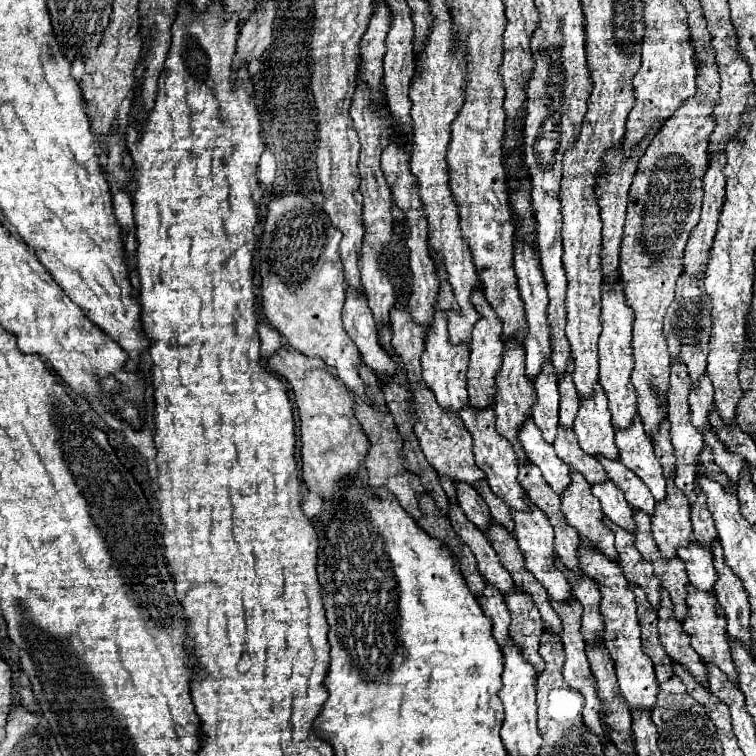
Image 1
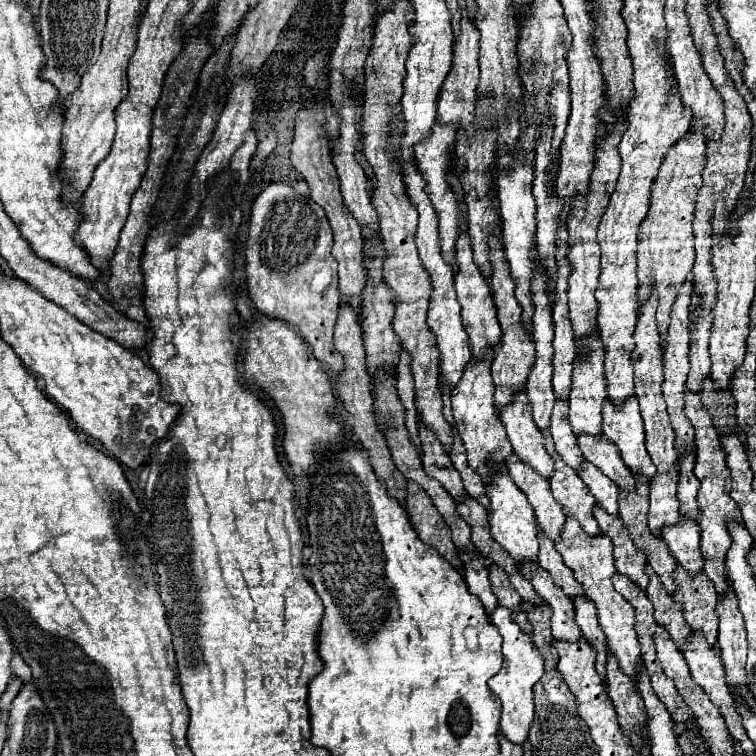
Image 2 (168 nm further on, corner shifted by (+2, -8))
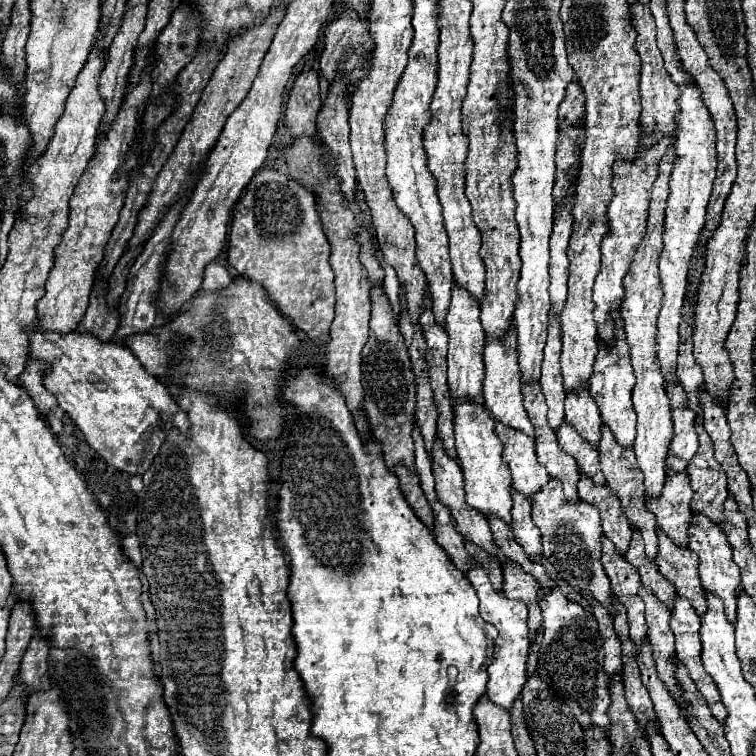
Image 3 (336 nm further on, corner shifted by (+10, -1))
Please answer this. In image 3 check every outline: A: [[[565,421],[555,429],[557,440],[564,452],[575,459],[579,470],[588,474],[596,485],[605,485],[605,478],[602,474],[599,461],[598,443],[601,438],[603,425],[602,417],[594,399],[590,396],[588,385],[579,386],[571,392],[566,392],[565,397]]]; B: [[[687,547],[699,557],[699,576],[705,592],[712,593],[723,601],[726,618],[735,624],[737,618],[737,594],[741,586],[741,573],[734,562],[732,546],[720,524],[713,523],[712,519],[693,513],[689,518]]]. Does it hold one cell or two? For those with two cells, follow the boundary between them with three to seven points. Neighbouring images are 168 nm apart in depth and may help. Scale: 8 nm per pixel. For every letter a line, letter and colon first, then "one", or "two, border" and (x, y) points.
A: two, border (565, 420), (580, 434), (596, 448)
B: one

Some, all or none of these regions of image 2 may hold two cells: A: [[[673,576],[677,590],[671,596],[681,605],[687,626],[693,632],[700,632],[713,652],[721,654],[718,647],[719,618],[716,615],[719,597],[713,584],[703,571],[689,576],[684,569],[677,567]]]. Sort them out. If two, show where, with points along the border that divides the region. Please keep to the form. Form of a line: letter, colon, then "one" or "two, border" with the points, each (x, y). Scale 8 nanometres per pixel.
A: one

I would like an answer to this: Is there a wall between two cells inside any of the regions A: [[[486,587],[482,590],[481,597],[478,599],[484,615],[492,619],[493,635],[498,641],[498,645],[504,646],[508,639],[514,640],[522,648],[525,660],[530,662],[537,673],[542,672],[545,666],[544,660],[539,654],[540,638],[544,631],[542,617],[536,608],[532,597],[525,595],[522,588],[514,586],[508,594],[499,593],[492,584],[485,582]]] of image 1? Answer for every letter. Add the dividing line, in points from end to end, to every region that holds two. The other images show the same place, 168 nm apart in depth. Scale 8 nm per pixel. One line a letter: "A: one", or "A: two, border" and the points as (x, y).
A: two, border (504, 594), (503, 601), (510, 618), (508, 626), (510, 638)

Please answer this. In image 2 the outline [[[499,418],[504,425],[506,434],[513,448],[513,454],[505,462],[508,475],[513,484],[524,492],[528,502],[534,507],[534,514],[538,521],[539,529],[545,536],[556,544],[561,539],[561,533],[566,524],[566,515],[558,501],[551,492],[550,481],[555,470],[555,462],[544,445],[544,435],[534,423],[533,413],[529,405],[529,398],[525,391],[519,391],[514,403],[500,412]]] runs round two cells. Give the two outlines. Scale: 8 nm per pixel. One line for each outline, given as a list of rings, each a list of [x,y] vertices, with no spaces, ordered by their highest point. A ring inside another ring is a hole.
[[[519,391],[514,403],[500,412],[499,418],[520,461],[544,479],[551,479],[555,462],[544,445],[544,435],[534,423],[529,398]]]
[[[516,453],[508,456],[505,467],[513,484],[524,492],[528,502],[534,507],[539,529],[553,544],[559,542],[567,517],[552,495],[549,479],[537,475],[537,472],[520,461]]]

